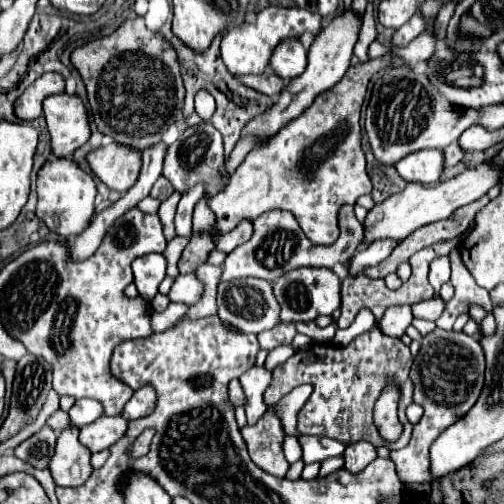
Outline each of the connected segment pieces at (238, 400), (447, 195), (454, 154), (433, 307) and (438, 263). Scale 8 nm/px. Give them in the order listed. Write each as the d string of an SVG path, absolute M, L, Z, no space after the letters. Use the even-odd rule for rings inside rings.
M232 379L230 385L228 385L228 397L234 405L244 405L244 391L242 391L242 385L238 379Z
M484 163L474 169L462 171L460 175L456 175L436 187L422 187L420 183L412 183L412 185L408 183L402 193L396 193L370 209L370 213L364 219L364 241L362 243L370 245L372 241L378 241L378 239L392 239L392 241L400 243L412 231L420 229L422 225L428 225L428 223L440 221L440 219L448 219L450 213L454 213L458 207L480 199L482 195L486 195L486 191L490 187L498 185L498 181L500 181L500 169L494 169L494 167L490 167L490 163Z
M452 143L448 149L444 149L444 165L451 167L459 163L464 157L464 149L458 143Z
M434 295L434 297L428 299L428 301L420 301L420 303L412 305L414 317L418 317L418 319L428 319L428 321L436 321L436 319L442 315L444 309L446 309L446 301L444 301L440 295Z
M440 257L434 259L430 265L430 285L434 287L434 291L438 293L440 287L450 279L450 261L448 257Z

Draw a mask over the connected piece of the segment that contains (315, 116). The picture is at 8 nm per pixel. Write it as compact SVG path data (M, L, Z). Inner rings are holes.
M388 53L380 59L350 67L346 71L344 79L340 83L336 83L332 89L320 93L314 99L314 103L296 121L290 121L284 129L280 129L280 133L276 133L276 137L272 137L272 141L266 141L264 145L258 145L256 149L252 149L246 155L244 163L234 171L226 189L222 193L210 197L210 201L208 201L208 207L218 217L216 227L226 233L232 227L236 227L242 219L254 221L264 211L286 209L286 211L294 213L296 221L300 223L306 237L314 245L332 245L338 239L338 211L340 211L340 207L354 205L360 195L366 195L372 191L372 183L370 183L370 177L366 173L364 151L360 147L360 123L358 121L360 121L361 107L370 77L380 69L392 69L394 57L396 57L394 53Z

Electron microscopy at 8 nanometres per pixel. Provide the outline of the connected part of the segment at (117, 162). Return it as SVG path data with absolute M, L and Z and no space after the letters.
M116 143L90 151L86 155L86 161L92 173L110 191L118 191L118 193L126 193L136 183L142 165L140 153Z

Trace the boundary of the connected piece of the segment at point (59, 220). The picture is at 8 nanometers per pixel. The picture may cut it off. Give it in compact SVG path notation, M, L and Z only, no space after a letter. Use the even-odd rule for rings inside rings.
M50 159L38 173L38 205L36 215L52 233L62 237L78 237L90 225L96 211L96 183L72 159Z

